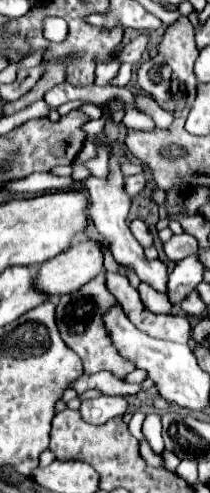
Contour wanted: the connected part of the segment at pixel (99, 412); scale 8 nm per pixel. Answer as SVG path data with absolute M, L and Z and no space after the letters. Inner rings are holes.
M103 394L93 400L83 400L79 410L85 422L99 426L99 424L109 422L111 418L123 416L127 412L127 400L123 396L105 396Z

